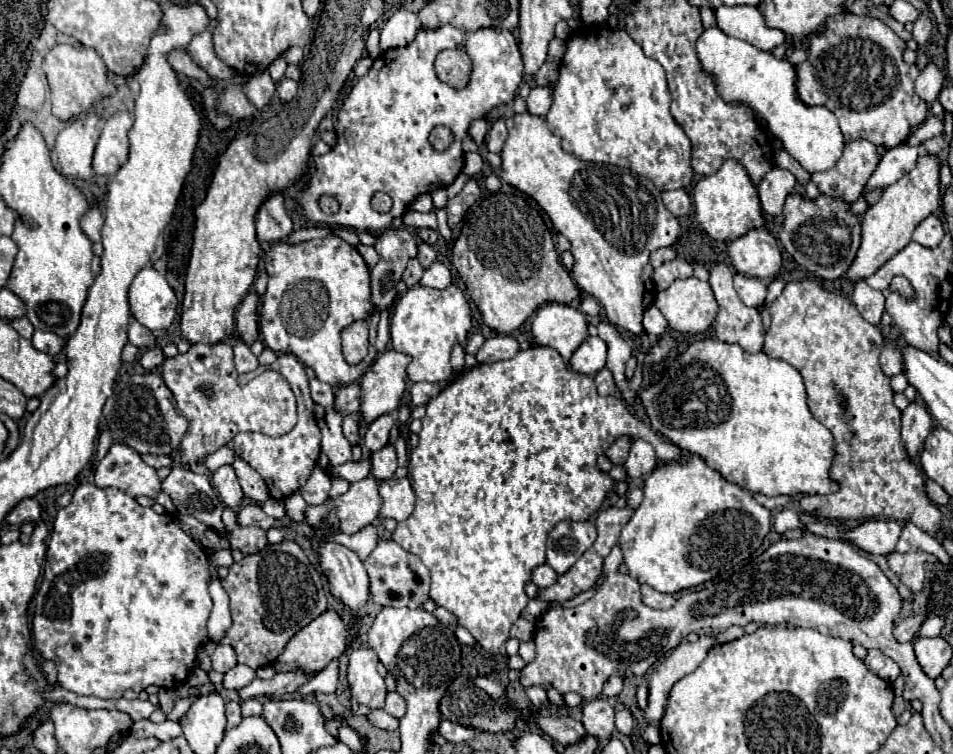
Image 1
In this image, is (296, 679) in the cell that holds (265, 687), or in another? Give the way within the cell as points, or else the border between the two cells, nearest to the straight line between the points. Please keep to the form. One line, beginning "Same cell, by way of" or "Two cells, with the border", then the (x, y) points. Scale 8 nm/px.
Same cell, by way of (279, 683)

